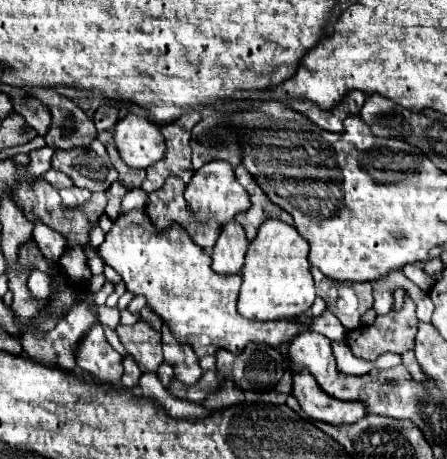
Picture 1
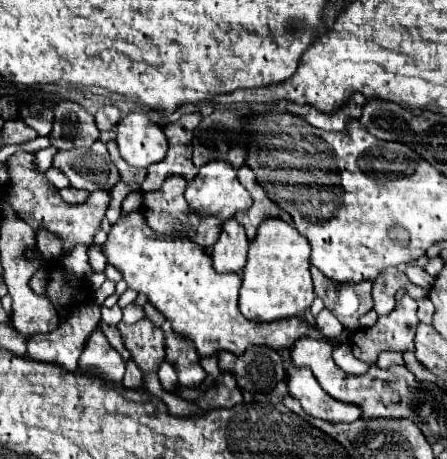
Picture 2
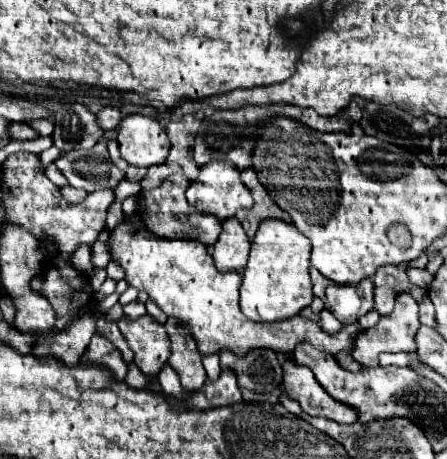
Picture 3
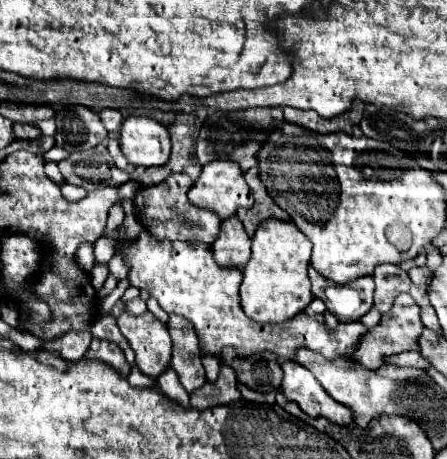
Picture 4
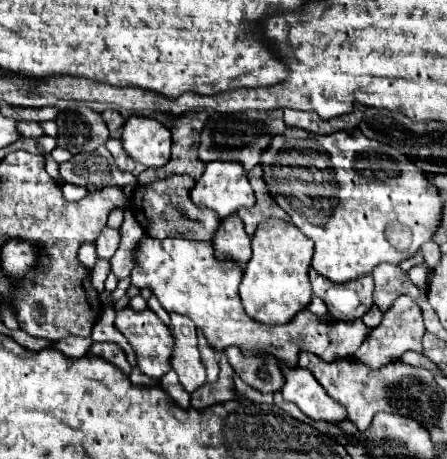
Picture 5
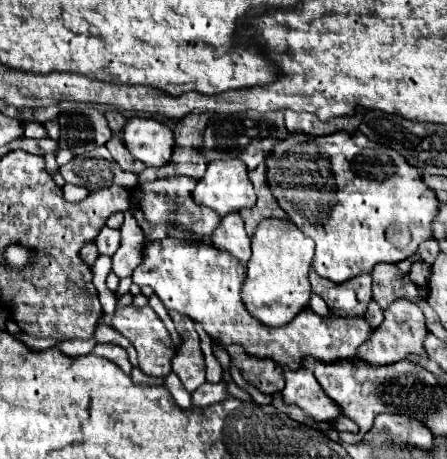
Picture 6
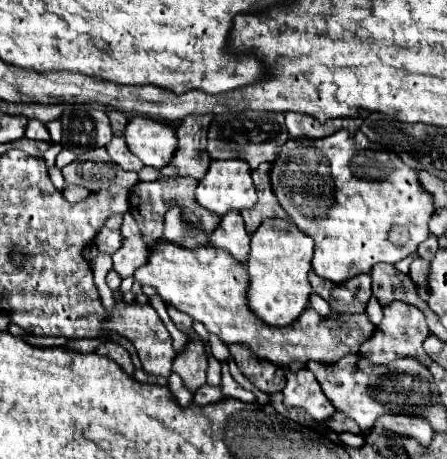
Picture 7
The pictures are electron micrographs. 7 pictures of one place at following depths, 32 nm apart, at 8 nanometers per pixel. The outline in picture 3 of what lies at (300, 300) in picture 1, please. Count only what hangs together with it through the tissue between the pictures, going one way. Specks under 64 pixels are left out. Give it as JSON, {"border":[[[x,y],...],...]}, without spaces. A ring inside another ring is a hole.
{"border":[[[264,220],[252,240],[248,264],[242,274],[240,308],[254,322],[280,322],[300,314],[312,304],[310,282],[310,240],[294,224],[282,220]]]}

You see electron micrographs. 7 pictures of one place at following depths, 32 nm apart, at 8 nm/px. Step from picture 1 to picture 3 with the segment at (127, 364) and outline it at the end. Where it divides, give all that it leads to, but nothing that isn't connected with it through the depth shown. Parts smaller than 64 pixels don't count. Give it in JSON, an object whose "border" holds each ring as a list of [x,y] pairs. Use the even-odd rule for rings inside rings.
{"border":[[[134,364],[128,366],[128,374],[126,374],[126,384],[134,386],[134,388],[148,388],[150,386],[150,378],[144,376]]]}

